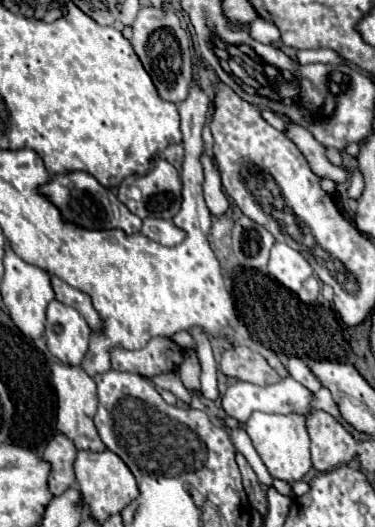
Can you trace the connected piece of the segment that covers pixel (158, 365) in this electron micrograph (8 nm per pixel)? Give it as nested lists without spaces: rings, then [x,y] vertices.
[[[151,338],[141,350],[129,352],[115,348],[111,352],[111,364],[115,370],[135,372],[145,378],[159,376],[175,370],[183,362],[183,350],[169,338]]]

